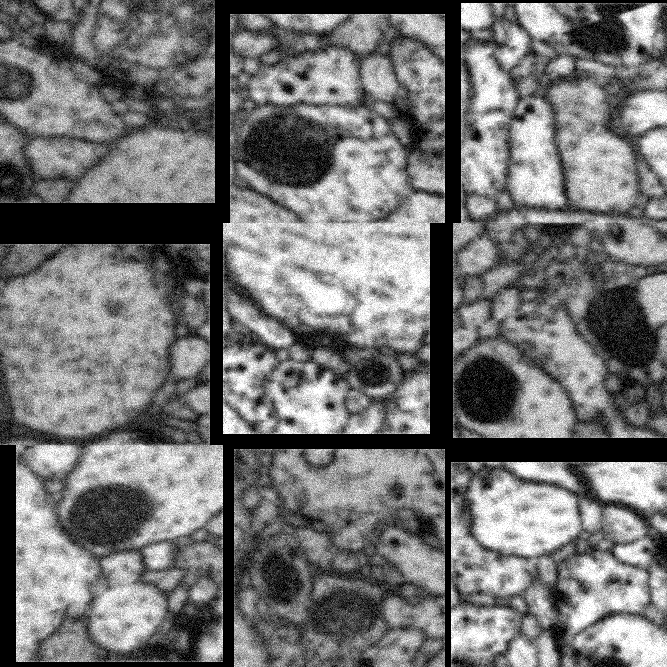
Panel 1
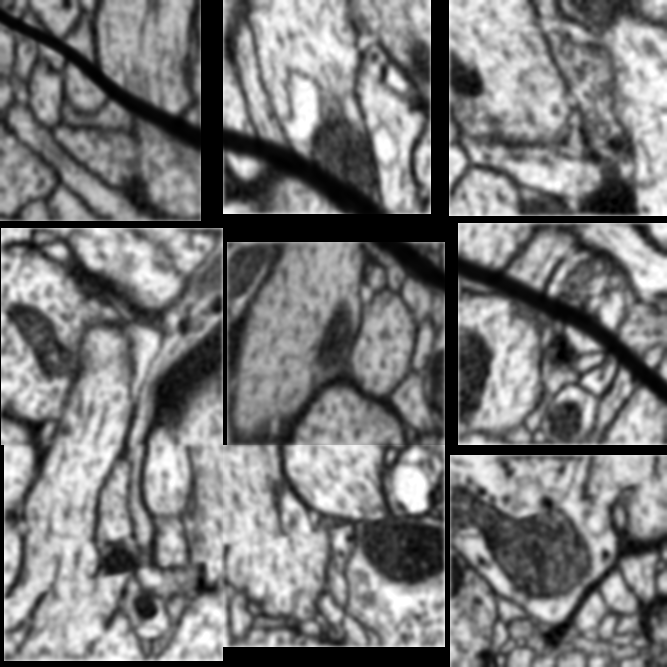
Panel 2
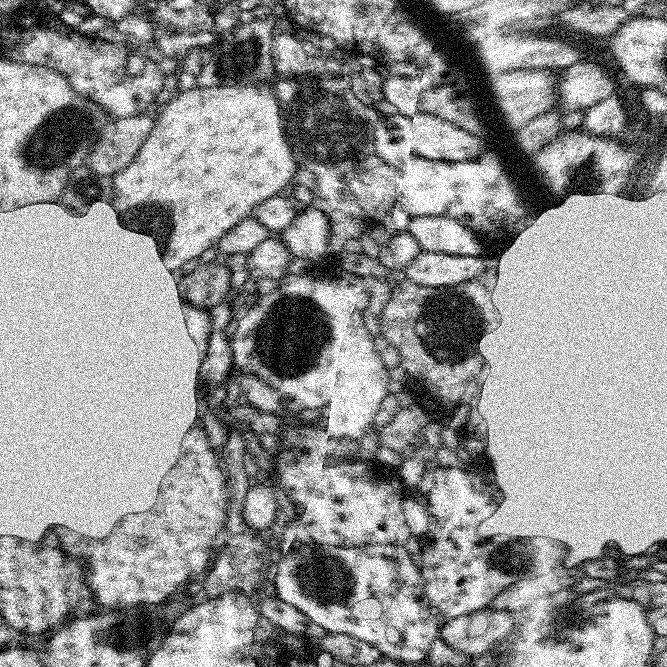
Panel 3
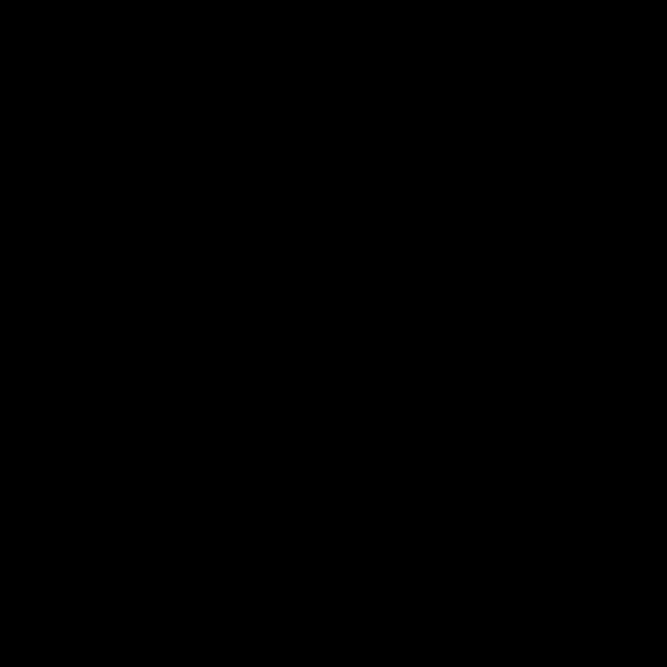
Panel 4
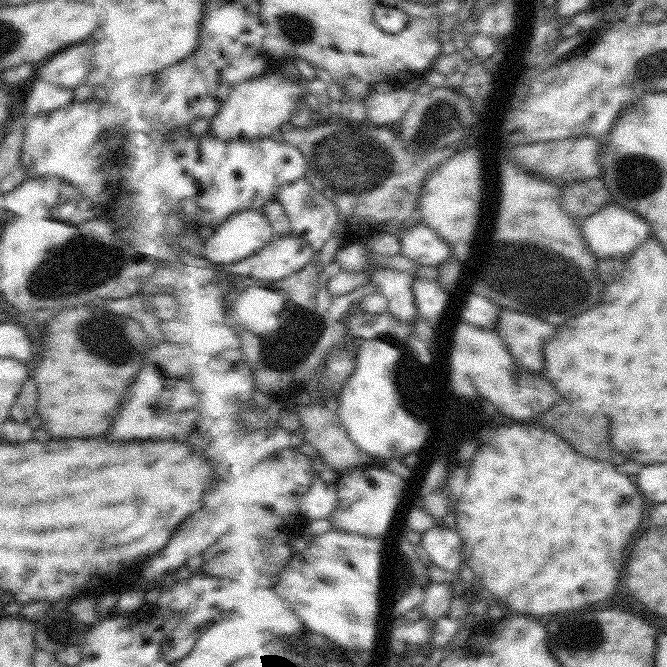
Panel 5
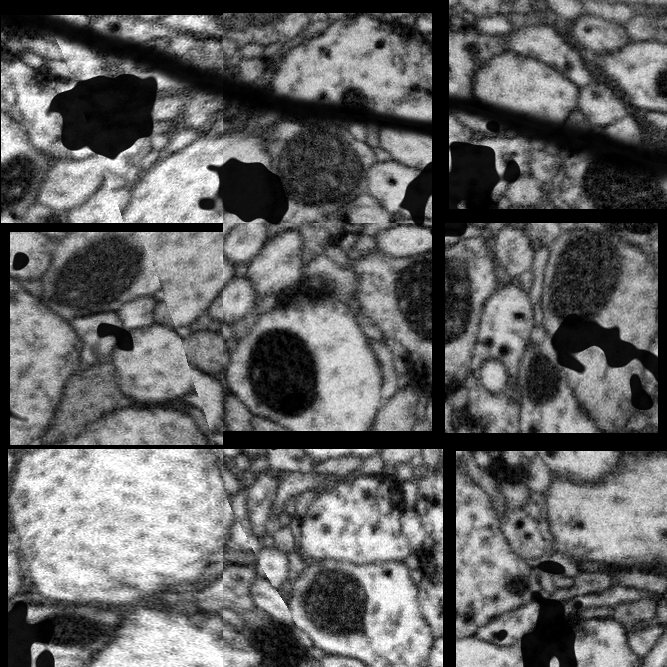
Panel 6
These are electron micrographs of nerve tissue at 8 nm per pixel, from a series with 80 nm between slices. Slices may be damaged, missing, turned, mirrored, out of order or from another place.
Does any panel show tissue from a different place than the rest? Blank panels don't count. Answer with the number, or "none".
2

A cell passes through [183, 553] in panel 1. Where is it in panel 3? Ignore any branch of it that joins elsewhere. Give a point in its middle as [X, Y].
[210, 284]

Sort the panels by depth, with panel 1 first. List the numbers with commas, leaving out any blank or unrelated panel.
1, 5, 6, 3

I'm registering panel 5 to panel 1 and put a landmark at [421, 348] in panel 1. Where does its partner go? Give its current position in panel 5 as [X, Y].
[7, 607]

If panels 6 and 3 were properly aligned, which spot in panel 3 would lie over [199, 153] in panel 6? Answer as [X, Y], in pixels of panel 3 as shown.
[200, 98]

